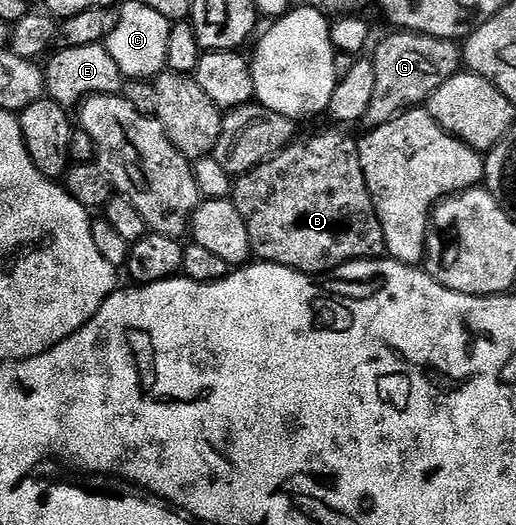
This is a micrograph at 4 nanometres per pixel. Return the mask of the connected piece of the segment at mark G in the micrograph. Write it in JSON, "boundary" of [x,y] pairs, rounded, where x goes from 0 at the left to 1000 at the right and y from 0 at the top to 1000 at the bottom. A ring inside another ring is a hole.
{"boundary":[[[764,59],[727,90],[721,114],[729,128],[729,175],[721,179],[721,204],[713,204],[705,225],[717,242],[752,234],[793,208],[824,202],[845,166],[868,158],[868,150],[897,130],[899,93],[888,78],[859,70],[847,72],[843,84],[822,63]]]}

